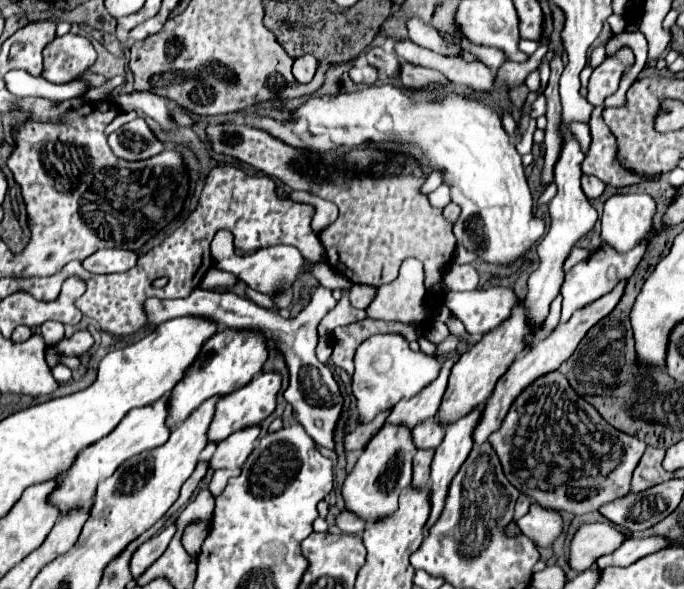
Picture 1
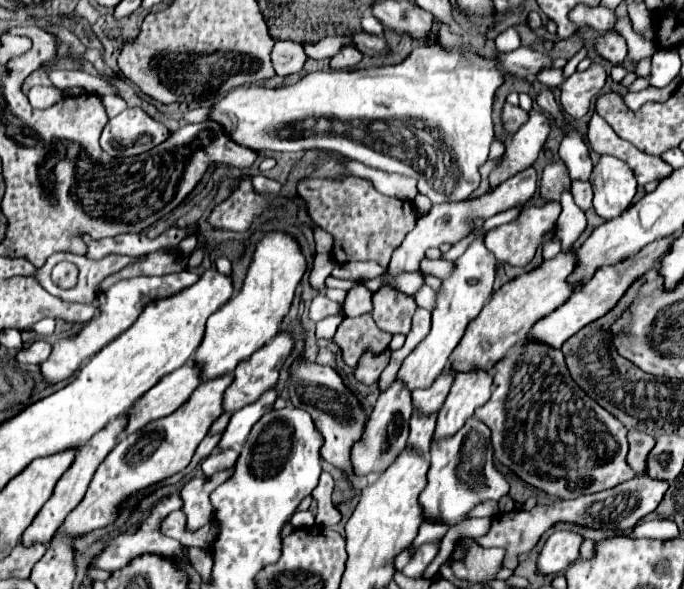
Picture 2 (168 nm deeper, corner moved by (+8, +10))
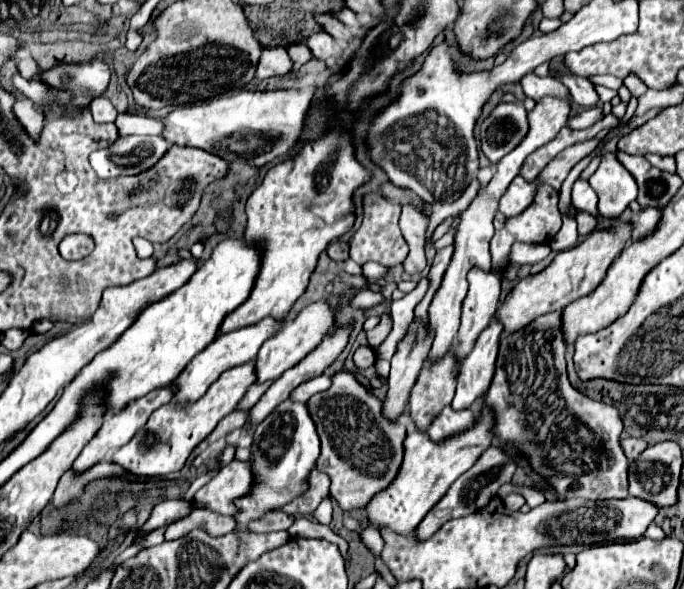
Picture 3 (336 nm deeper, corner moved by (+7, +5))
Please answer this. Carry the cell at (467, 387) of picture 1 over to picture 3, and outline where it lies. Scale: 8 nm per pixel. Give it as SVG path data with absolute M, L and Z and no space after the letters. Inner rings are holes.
M628 223L610 227L610 229L596 229L580 245L576 245L572 249L566 249L566 251L560 251L554 257L554 261L546 269L542 269L540 273L520 279L514 285L512 293L506 297L506 301L500 303L500 307L496 309L496 315L494 315L494 319L498 319L504 325L502 339L506 335L512 335L520 327L526 327L526 323L534 321L538 315L546 315L546 313L552 313L552 311L562 311L566 305L570 305L578 297L584 297L584 295L592 293L598 287L598 283L604 279L604 275L606 275L610 263L614 261L614 257L630 241L630 237L632 237L632 231L630 231Z

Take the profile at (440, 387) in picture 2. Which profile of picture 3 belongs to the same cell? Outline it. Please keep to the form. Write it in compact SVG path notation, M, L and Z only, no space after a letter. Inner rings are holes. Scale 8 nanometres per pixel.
M474 267L468 273L468 283L470 289L462 305L462 325L454 343L454 355L458 355L458 365L462 365L462 359L466 359L470 347L474 347L474 339L478 339L478 335L492 321L500 297L498 275L490 275Z

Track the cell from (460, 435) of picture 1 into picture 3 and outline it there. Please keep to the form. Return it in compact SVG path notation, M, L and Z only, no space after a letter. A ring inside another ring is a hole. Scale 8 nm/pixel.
M492 321L480 333L472 353L464 359L460 367L456 395L452 399L452 409L456 411L468 409L486 395L486 387L490 387L490 379L494 377L500 331L502 331L502 325L498 321Z

